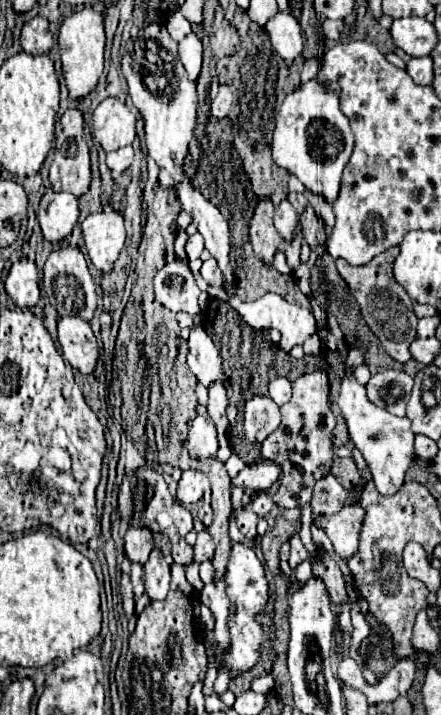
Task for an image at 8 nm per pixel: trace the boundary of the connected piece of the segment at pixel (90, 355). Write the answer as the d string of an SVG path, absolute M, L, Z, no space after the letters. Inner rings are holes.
M78 316L58 320L58 342L64 360L82 374L92 374L98 362L98 344L88 322Z

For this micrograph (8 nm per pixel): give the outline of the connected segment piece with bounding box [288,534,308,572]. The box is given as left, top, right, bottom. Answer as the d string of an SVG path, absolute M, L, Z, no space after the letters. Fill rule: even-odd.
M294 534L294 536L290 538L290 558L288 558L288 564L290 564L292 572L294 572L296 566L298 566L300 562L304 562L306 558L308 558L308 552L306 552L306 548L304 548L300 536Z

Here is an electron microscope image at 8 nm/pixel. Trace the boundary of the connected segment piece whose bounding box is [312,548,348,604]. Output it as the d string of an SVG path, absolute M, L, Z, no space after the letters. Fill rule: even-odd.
M320 548L320 554L322 558L320 560L314 560L312 562L312 572L316 578L322 578L322 582L326 584L328 592L330 592L330 598L334 604L340 604L340 602L348 602L348 594L346 594L346 582L342 578L342 572L338 568L338 564L328 558L328 554Z

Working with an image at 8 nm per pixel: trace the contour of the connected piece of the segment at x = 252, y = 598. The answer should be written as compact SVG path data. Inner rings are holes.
M234 542L228 568L226 568L226 596L230 600L230 616L228 616L228 632L230 632L230 646L224 652L216 642L212 642L212 664L216 670L226 668L232 678L240 676L242 672L254 668L254 664L260 660L260 650L264 644L264 630L258 624L256 616L266 608L268 604L268 578L266 578L266 568L258 560L252 548Z

